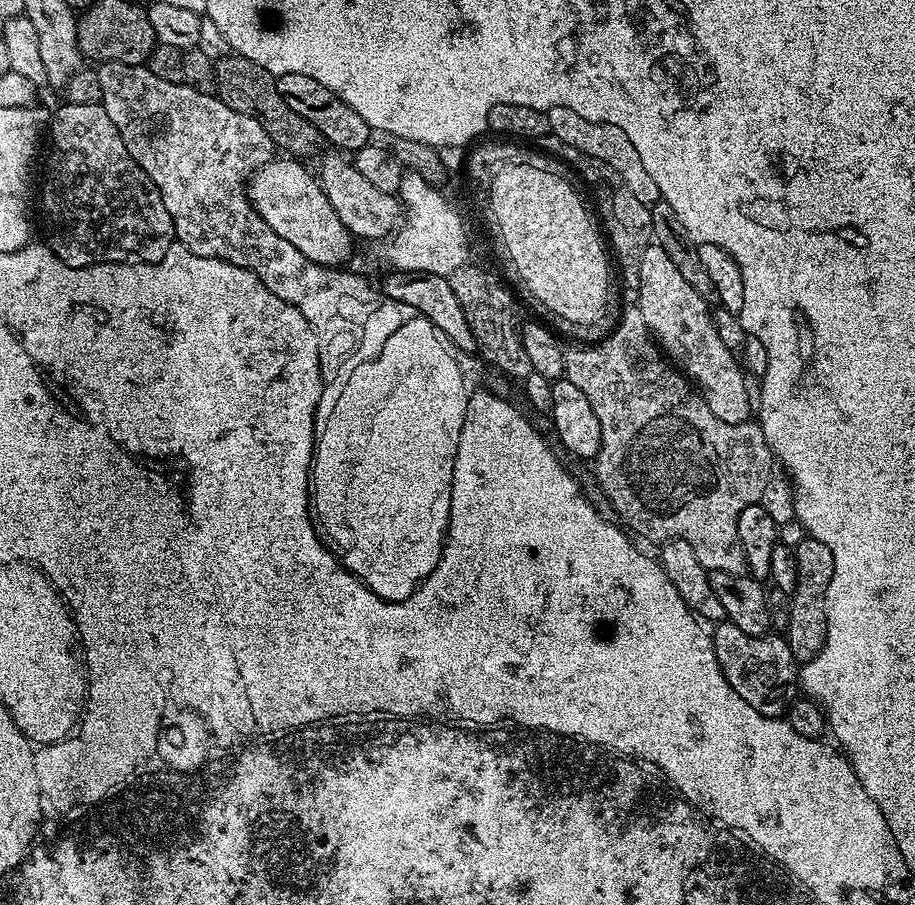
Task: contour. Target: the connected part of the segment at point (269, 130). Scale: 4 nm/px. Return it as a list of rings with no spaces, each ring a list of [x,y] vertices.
[[[227,54],[215,61],[216,65],[216,92],[230,110],[238,114],[246,114],[246,118],[254,118],[262,130],[272,139],[273,145],[280,148],[281,153],[292,158],[305,158],[311,152],[321,151],[322,137],[319,130],[310,126],[302,114],[290,110],[290,105],[284,101],[282,94],[276,89],[276,77],[270,75],[258,62],[250,62],[250,58],[242,58],[235,54]]]

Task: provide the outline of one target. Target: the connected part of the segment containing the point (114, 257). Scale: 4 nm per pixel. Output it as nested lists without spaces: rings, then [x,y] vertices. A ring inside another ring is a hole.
[[[103,103],[62,104],[50,116],[52,149],[44,168],[44,189],[38,192],[39,203],[40,200],[44,203],[44,216],[48,219],[48,247],[63,264],[75,268],[95,264],[159,264],[176,240],[174,222],[166,210],[166,202],[162,202],[162,194],[158,194],[146,170],[138,166],[126,142],[122,142],[122,134],[118,134],[118,126],[110,122]]]

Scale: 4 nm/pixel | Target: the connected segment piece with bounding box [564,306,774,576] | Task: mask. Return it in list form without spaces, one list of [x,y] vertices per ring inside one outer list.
[[[639,306],[626,309],[620,316],[620,325],[601,344],[592,344],[589,348],[569,347],[564,354],[564,376],[570,382],[574,382],[574,386],[578,386],[578,390],[582,390],[582,394],[586,394],[591,408],[594,409],[594,415],[598,418],[598,424],[602,426],[602,446],[594,461],[596,480],[600,483],[601,490],[608,495],[609,502],[616,507],[617,514],[625,520],[623,523],[633,533],[636,531],[640,536],[649,536],[650,539],[656,540],[655,542],[666,540],[690,542],[690,547],[694,550],[698,562],[702,562],[702,566],[707,568],[709,572],[745,575],[748,563],[744,557],[744,548],[740,544],[740,531],[736,529],[736,522],[746,506],[761,503],[763,491],[766,490],[768,481],[774,476],[774,472],[772,472],[774,457],[772,451],[768,449],[766,438],[758,425],[754,422],[747,424],[722,422],[722,418],[713,414],[710,406],[704,400],[703,395],[694,387],[692,381],[669,361],[659,343],[650,335],[646,326],[646,318],[642,318],[642,310]]]

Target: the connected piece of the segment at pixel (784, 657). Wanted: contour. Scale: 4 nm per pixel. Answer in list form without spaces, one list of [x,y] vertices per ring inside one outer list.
[[[727,620],[719,621],[712,632],[715,658],[727,684],[763,716],[781,717],[799,681],[799,665],[787,639],[769,632],[765,636],[748,635]]]

